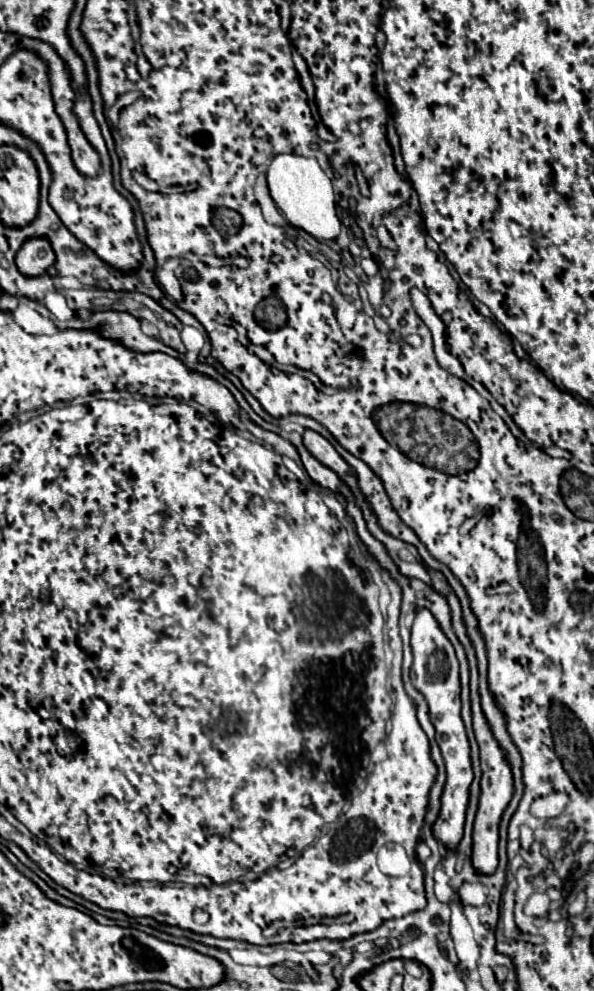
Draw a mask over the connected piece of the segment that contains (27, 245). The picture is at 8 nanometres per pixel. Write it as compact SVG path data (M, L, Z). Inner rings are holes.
M31 237L17 251L15 263L23 275L35 277L45 273L55 263L55 253L47 237Z

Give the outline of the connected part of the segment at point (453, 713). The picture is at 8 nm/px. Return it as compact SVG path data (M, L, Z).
M419 609L415 623L411 627L411 649L413 649L413 667L411 681L425 695L429 703L429 715L435 725L435 739L441 747L445 767L447 767L447 783L441 795L441 813L433 825L433 835L447 845L449 849L457 847L463 837L465 811L469 803L469 785L473 781L471 757L469 757L469 741L465 735L465 725L461 719L461 683L459 683L459 661L455 657L455 649L435 617L431 617L429 609Z

